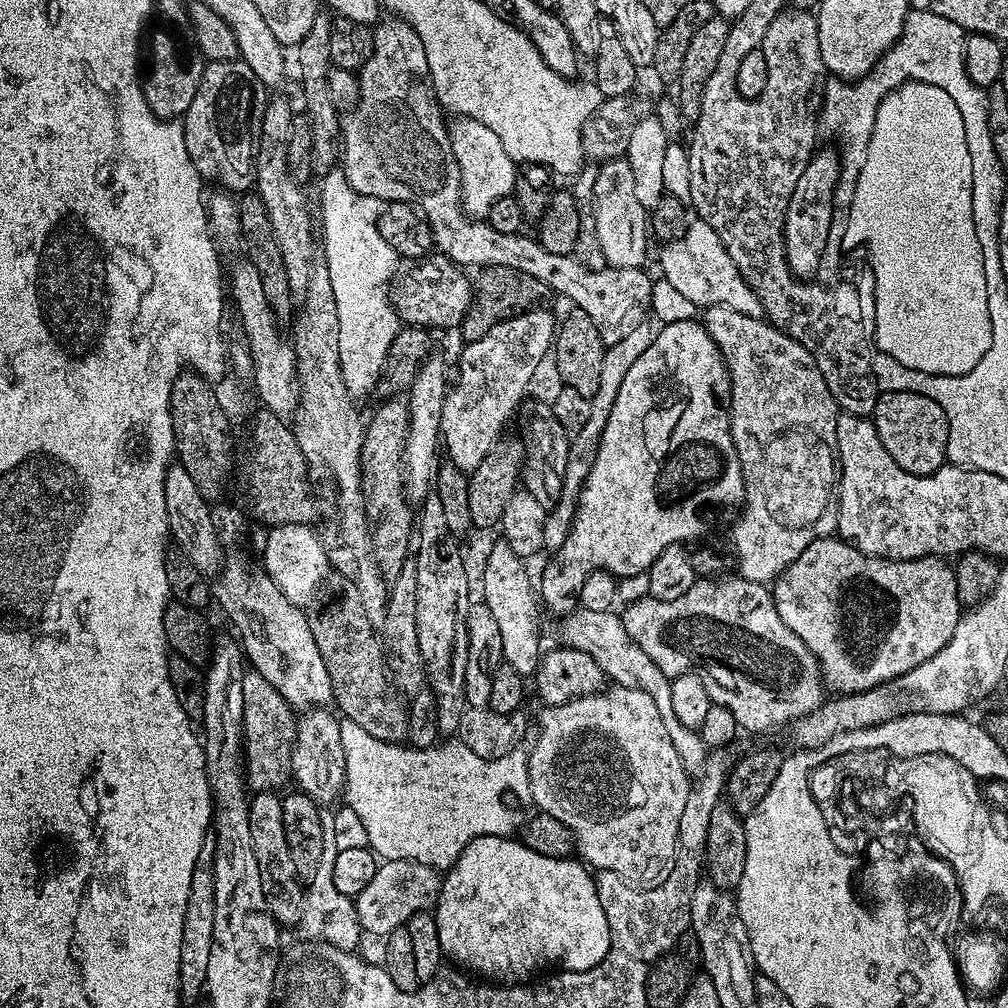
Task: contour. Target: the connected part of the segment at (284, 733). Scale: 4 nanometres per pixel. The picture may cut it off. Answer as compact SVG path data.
M255 670L244 673L242 682L244 699L244 762L246 784L253 793L280 790L292 771L292 750L298 739L297 713L292 705Z

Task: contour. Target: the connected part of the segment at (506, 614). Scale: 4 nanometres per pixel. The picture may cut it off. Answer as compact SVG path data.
M499 542L488 552L488 557L484 560L484 596L482 603L490 606L494 618L498 621L498 630L502 634L502 650L504 651L503 663L514 666L518 674L525 678L532 678L536 675L536 668L540 664L542 647L540 648L540 612L536 609L538 605L538 588L528 577L528 572L524 569L525 561L516 553L507 542Z

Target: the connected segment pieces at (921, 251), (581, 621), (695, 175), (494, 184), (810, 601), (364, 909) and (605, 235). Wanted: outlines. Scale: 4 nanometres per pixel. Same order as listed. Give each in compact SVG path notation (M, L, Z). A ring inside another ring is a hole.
M909 82L894 89L880 103L866 150L866 162L862 165L862 174L854 190L844 236L848 244L856 244L856 240L868 240L868 252L872 252L872 257L866 264L874 274L874 286L870 289L870 296L876 299L874 344L883 355L894 358L894 362L906 366L906 370L914 370L918 374L928 376L929 379L946 376L964 377L986 356L991 342L994 342L996 326L992 320L991 304L988 304L988 268L984 268L982 242L975 226L974 165L970 162L970 146L966 146L966 126L962 126L962 114L958 110L956 100L950 98L946 90L929 84Z
M581 607L569 611L564 618L560 624L559 643L565 648L582 650L590 654L590 658L598 662L605 677L613 685L622 688L641 688L646 694L650 694L650 698L654 698L654 706L658 706L658 714L662 714L666 722L666 734L670 734L670 742L674 742L674 750L678 750L689 777L699 776L708 761L710 749L706 746L706 742L702 742L697 729L687 728L682 726L682 722L678 722L678 714L674 714L674 705L670 702L672 686L670 677L656 665L650 654L646 654L646 650L642 650L642 646L638 646L638 642L634 642L634 638L630 638L630 634L626 634L623 619L615 611L603 612Z
M791 9L781 12L776 16L763 38L761 48L766 57L767 64L767 87L762 90L762 94L756 100L747 100L741 95L735 84L723 85L721 78L716 73L710 74L707 79L706 86L703 88L702 110L698 114L698 118L694 122L696 128L692 132L692 145L688 144L686 151L688 153L688 172L690 182L690 204L694 209L695 215L699 219L706 221L714 230L714 234L718 234L718 238L722 238L722 246L726 246L726 250L730 254L730 258L734 262L734 266L738 266L738 270L742 274L742 278L754 290L754 294L759 298L760 304L764 308L764 316L767 323L772 327L780 329L790 338L794 338L806 350L810 350L810 354L814 358L814 362L818 362L818 370L822 370L824 381L828 383L828 389L837 405L849 416L871 417L875 410L878 389L876 387L876 377L872 374L872 358L873 349L870 347L870 324L864 321L864 304L860 301L861 289L855 288L852 284L836 284L833 288L823 288L817 282L809 282L800 280L788 268L786 262L786 250L784 249L784 215L788 209L790 202L790 194L794 194L794 186L798 182L798 178L802 178L802 170L806 170L808 159L818 147L816 141L816 132L818 133L819 110L822 106L822 89L824 85L824 63L822 62L821 47L818 45L817 20L815 15L805 9ZM724 104L732 104L732 108L736 108L736 112L744 112L744 120L740 120L740 124L724 124L724 116L720 116L720 112L724 112Z
M455 119L449 127L451 145L460 168L461 205L472 218L487 215L497 200L507 199L516 189L518 166L507 154L498 136L477 120Z
M817 538L771 585L772 600L786 626L816 656L825 689L836 694L865 692L890 682L914 666L922 666L954 634L962 615L956 573L947 559L924 556L921 560L883 560L862 554L846 540Z
M385 860L377 867L373 880L354 897L361 929L372 936L387 938L418 912L433 909L440 896L441 875L437 869L413 860Z
M626 158L603 161L596 168L596 181L590 201L591 223L596 225L595 247L602 250L610 268L644 268L644 255L650 241L650 212L634 194L634 170Z

